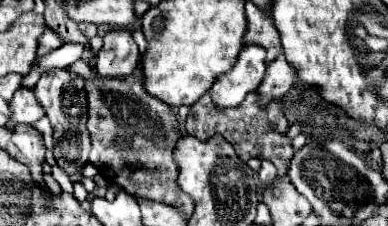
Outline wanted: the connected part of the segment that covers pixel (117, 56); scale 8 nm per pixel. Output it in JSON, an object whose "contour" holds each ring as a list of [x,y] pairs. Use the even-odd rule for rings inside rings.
{"contour":[[[113,29],[103,37],[103,47],[97,55],[97,73],[101,77],[129,77],[139,65],[139,49],[131,31]]]}

